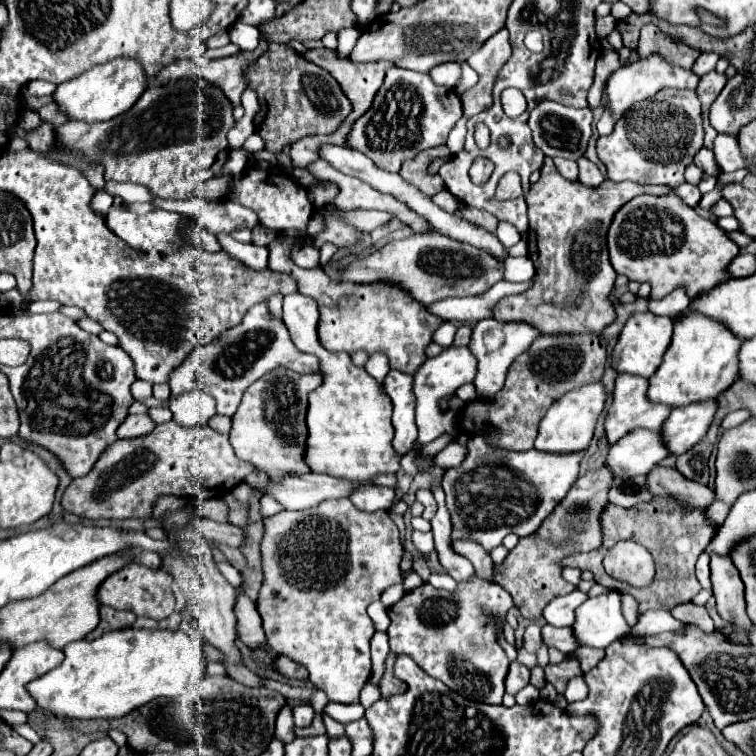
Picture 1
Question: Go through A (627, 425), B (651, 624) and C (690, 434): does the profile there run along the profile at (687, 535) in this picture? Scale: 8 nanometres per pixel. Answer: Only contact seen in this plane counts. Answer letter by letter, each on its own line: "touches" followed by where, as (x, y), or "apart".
A: apart
B: touches (655, 609)
C: apart

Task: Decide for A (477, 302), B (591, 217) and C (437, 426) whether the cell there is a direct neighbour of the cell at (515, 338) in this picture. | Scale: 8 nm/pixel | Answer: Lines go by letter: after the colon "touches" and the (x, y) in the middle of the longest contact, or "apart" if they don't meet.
A: touches (481, 320)
B: touches (519, 321)
C: touches (475, 360)

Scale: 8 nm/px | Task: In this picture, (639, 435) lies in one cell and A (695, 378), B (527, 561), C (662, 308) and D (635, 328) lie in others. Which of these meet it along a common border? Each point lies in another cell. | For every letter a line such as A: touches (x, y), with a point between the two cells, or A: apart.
A: apart
B: touches (609, 470)
C: apart
D: apart

